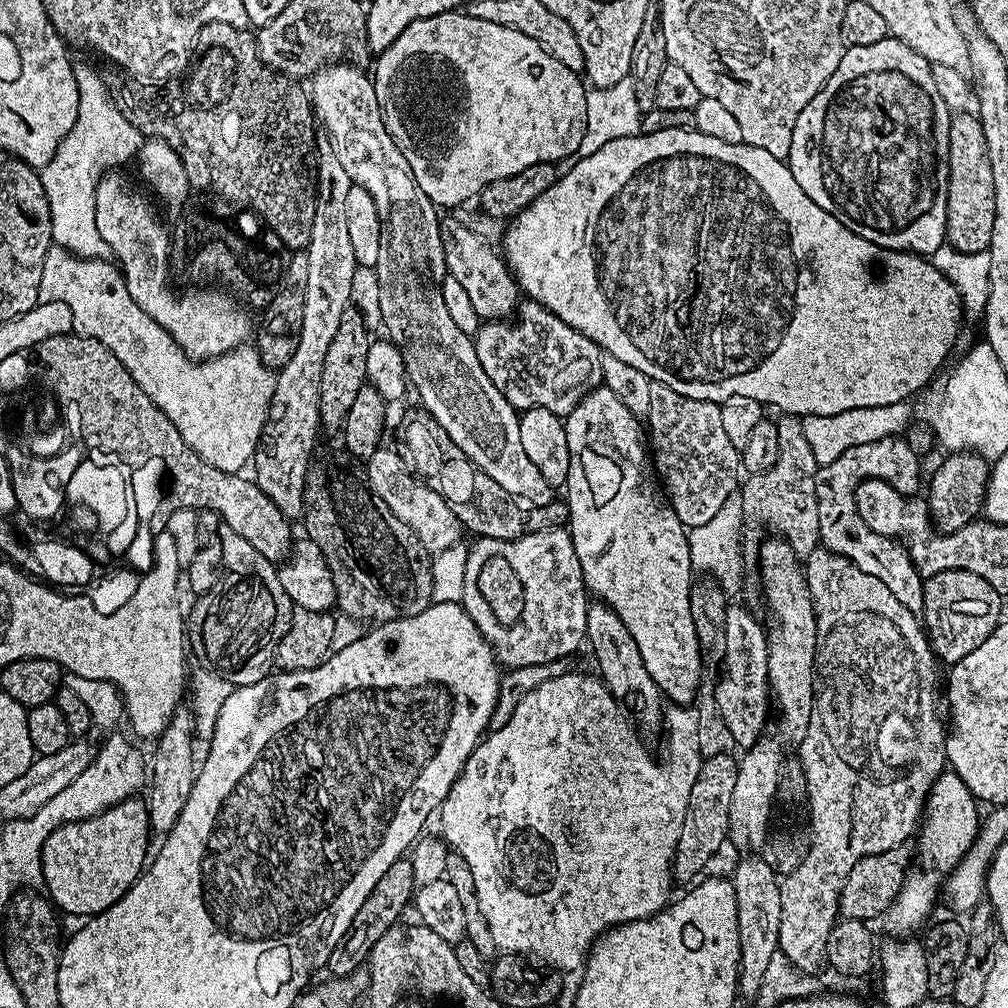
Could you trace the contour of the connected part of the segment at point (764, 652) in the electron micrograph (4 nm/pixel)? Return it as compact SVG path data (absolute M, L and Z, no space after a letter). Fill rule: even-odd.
M736 602L728 605L724 629L726 630L726 650L722 661L724 673L716 684L714 708L726 722L730 734L734 734L736 745L744 746L761 735L760 727L768 716L768 704L770 708L768 634L765 625L762 626L756 621L755 614Z

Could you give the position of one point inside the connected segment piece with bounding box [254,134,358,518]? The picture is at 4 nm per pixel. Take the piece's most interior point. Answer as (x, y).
(287, 444)

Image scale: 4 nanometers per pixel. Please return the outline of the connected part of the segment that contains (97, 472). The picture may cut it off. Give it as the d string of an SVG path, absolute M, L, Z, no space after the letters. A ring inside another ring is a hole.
M84 458L76 468L70 482L66 486L66 504L70 510L75 524L82 530L95 532L100 536L107 548L118 556L125 555L128 546L134 540L137 530L135 510L131 505L131 485L129 477L126 478L121 468L114 464L102 464L90 458Z

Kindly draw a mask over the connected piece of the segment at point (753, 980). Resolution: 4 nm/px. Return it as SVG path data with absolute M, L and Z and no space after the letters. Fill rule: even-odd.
M746 854L736 866L732 881L735 886L735 900L738 902L738 928L739 928L739 986L737 991L744 999L755 999L764 985L765 978L771 973L772 960L779 953L781 918L782 918L782 898L780 888L780 878L775 867L758 858L756 854Z

